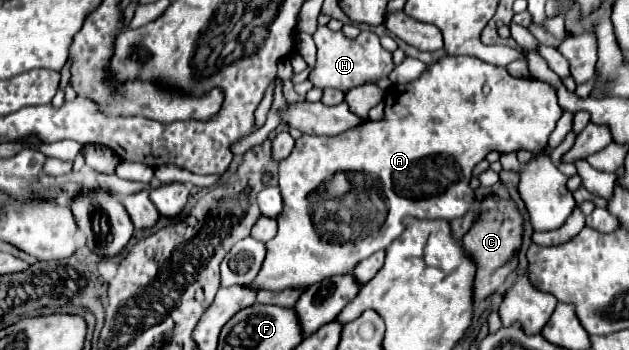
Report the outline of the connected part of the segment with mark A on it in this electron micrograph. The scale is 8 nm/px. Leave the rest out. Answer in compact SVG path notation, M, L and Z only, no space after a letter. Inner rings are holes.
M445 56L437 64L431 64L429 70L421 74L421 78L409 84L389 86L385 92L385 116L379 122L367 120L363 126L357 126L355 130L343 132L335 138L319 138L303 134L296 140L293 152L283 162L279 162L279 188L285 198L283 214L279 214L277 220L279 232L265 244L267 246L265 262L257 278L251 284L247 284L247 288L257 292L259 290L281 292L287 288L305 290L315 282L321 282L323 278L335 274L347 274L363 258L369 258L377 250L385 250L385 242L389 246L403 232L403 218L407 216L419 220L461 218L467 212L467 188L473 166L481 162L491 150L517 152L523 148L533 154L539 154L547 146L547 140L555 130L559 118L561 118L561 106L557 104L555 90L547 82L539 82L533 78L515 78L505 68L487 64L471 56ZM337 172L373 173L367 176L373 178L373 188L377 188L383 196L381 220L375 224L375 230L367 234L351 234L347 242L323 240L325 232L317 228L319 224L315 222L315 216L309 214L311 206L309 194L315 192L323 184L323 180L333 178Z

